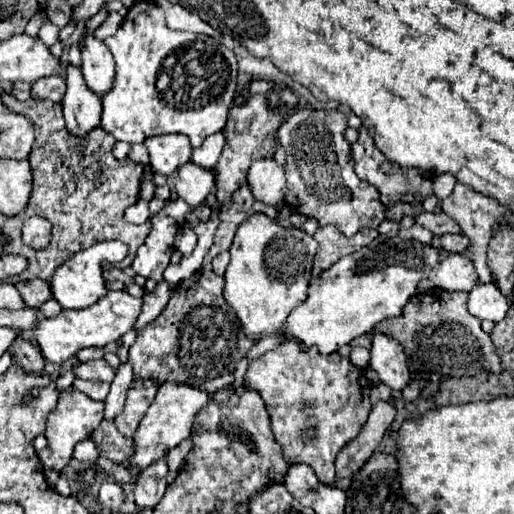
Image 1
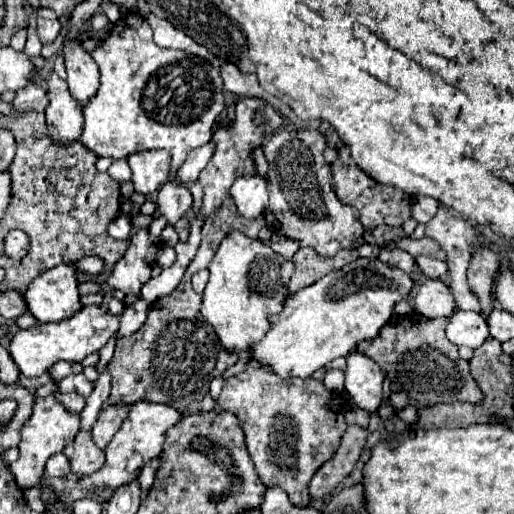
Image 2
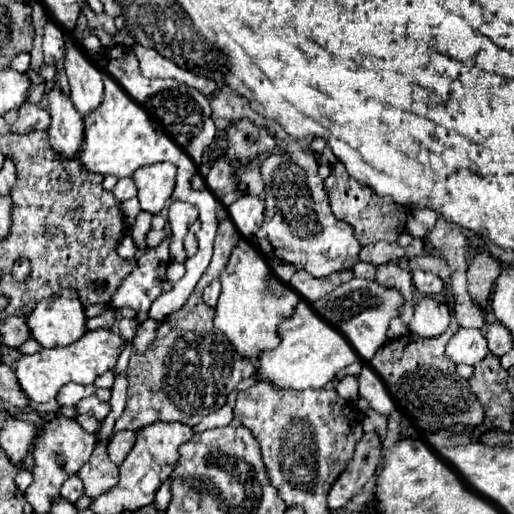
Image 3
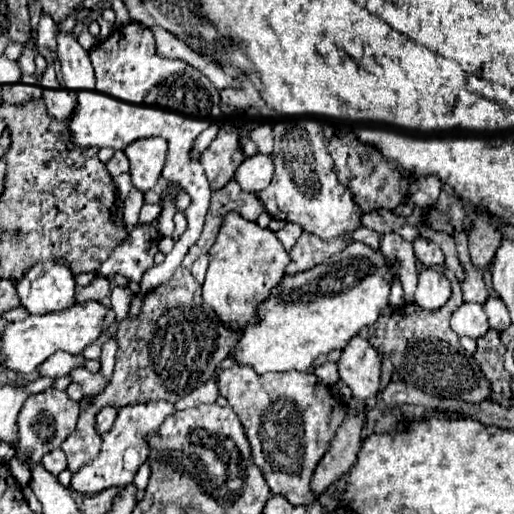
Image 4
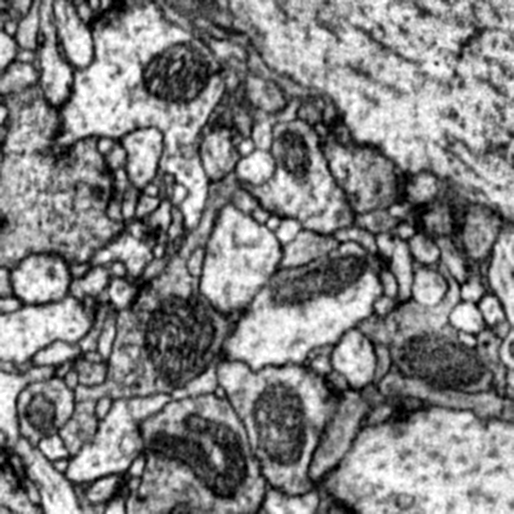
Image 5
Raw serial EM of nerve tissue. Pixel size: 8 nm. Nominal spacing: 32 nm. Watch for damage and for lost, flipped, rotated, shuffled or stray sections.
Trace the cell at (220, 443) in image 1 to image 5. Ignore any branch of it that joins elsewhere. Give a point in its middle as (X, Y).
(197, 454)

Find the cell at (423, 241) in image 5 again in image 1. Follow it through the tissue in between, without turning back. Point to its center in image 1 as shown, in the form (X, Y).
(453, 244)

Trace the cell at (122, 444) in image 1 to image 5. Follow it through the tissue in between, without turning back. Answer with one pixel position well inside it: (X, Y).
(169, 336)

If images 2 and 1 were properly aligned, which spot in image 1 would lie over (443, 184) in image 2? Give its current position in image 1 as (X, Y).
(460, 159)

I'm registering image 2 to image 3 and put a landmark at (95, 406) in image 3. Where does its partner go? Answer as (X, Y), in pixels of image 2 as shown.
(82, 385)

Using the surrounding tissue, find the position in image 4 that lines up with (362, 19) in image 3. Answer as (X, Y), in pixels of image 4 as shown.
(373, 17)

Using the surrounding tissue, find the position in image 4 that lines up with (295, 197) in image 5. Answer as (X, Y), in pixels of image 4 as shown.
(298, 199)

